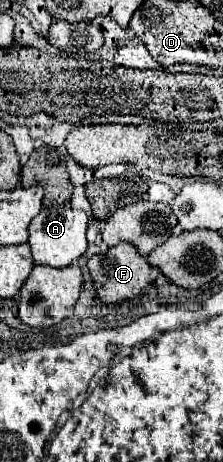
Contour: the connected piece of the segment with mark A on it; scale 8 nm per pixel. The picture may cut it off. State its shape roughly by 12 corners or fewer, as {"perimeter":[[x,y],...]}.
{"perimeter":[[43,207],[29,225],[35,265],[87,251],[85,211]]}

